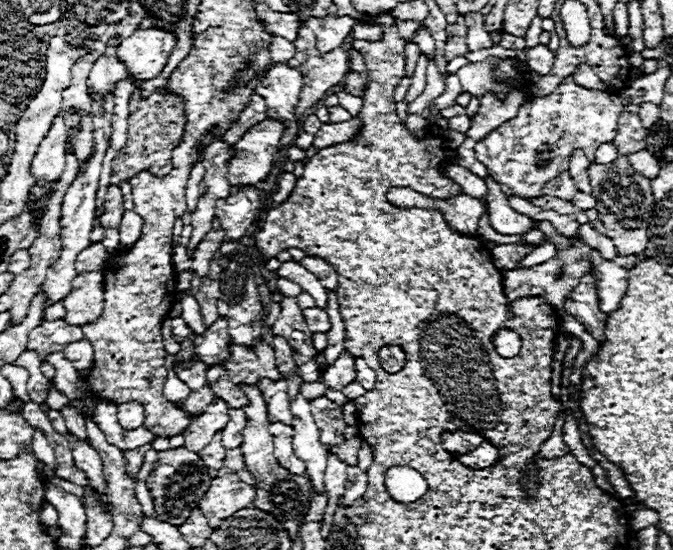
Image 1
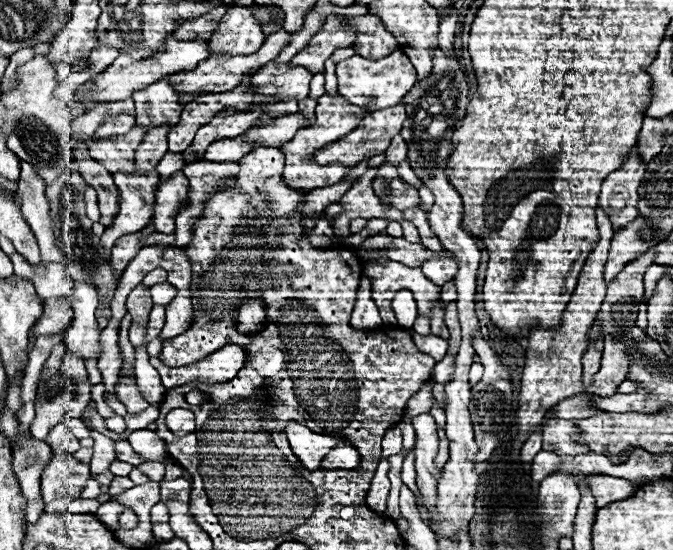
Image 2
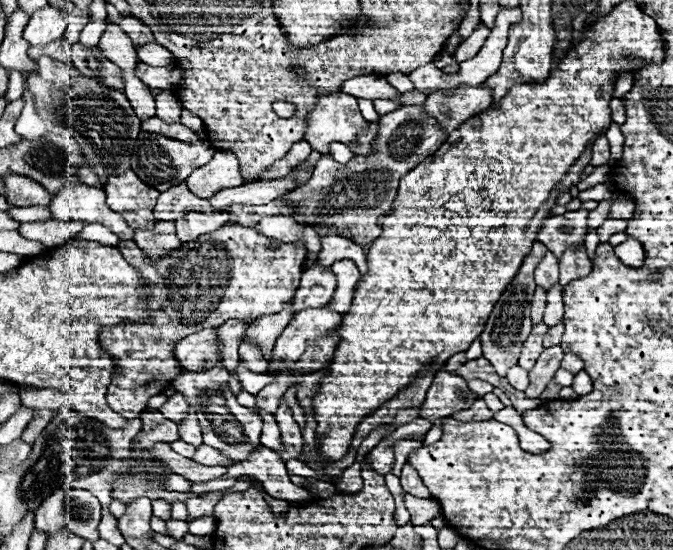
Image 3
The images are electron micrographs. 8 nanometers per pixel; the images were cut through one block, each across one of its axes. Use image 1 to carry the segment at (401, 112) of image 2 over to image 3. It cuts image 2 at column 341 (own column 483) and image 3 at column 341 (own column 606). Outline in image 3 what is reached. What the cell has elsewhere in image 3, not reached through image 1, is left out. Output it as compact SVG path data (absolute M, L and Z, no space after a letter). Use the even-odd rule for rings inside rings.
M334 92L320 96L316 108L308 114L308 130L304 140L312 146L312 150L328 154L330 142L354 142L362 128L366 128L366 120L360 116L356 98Z

